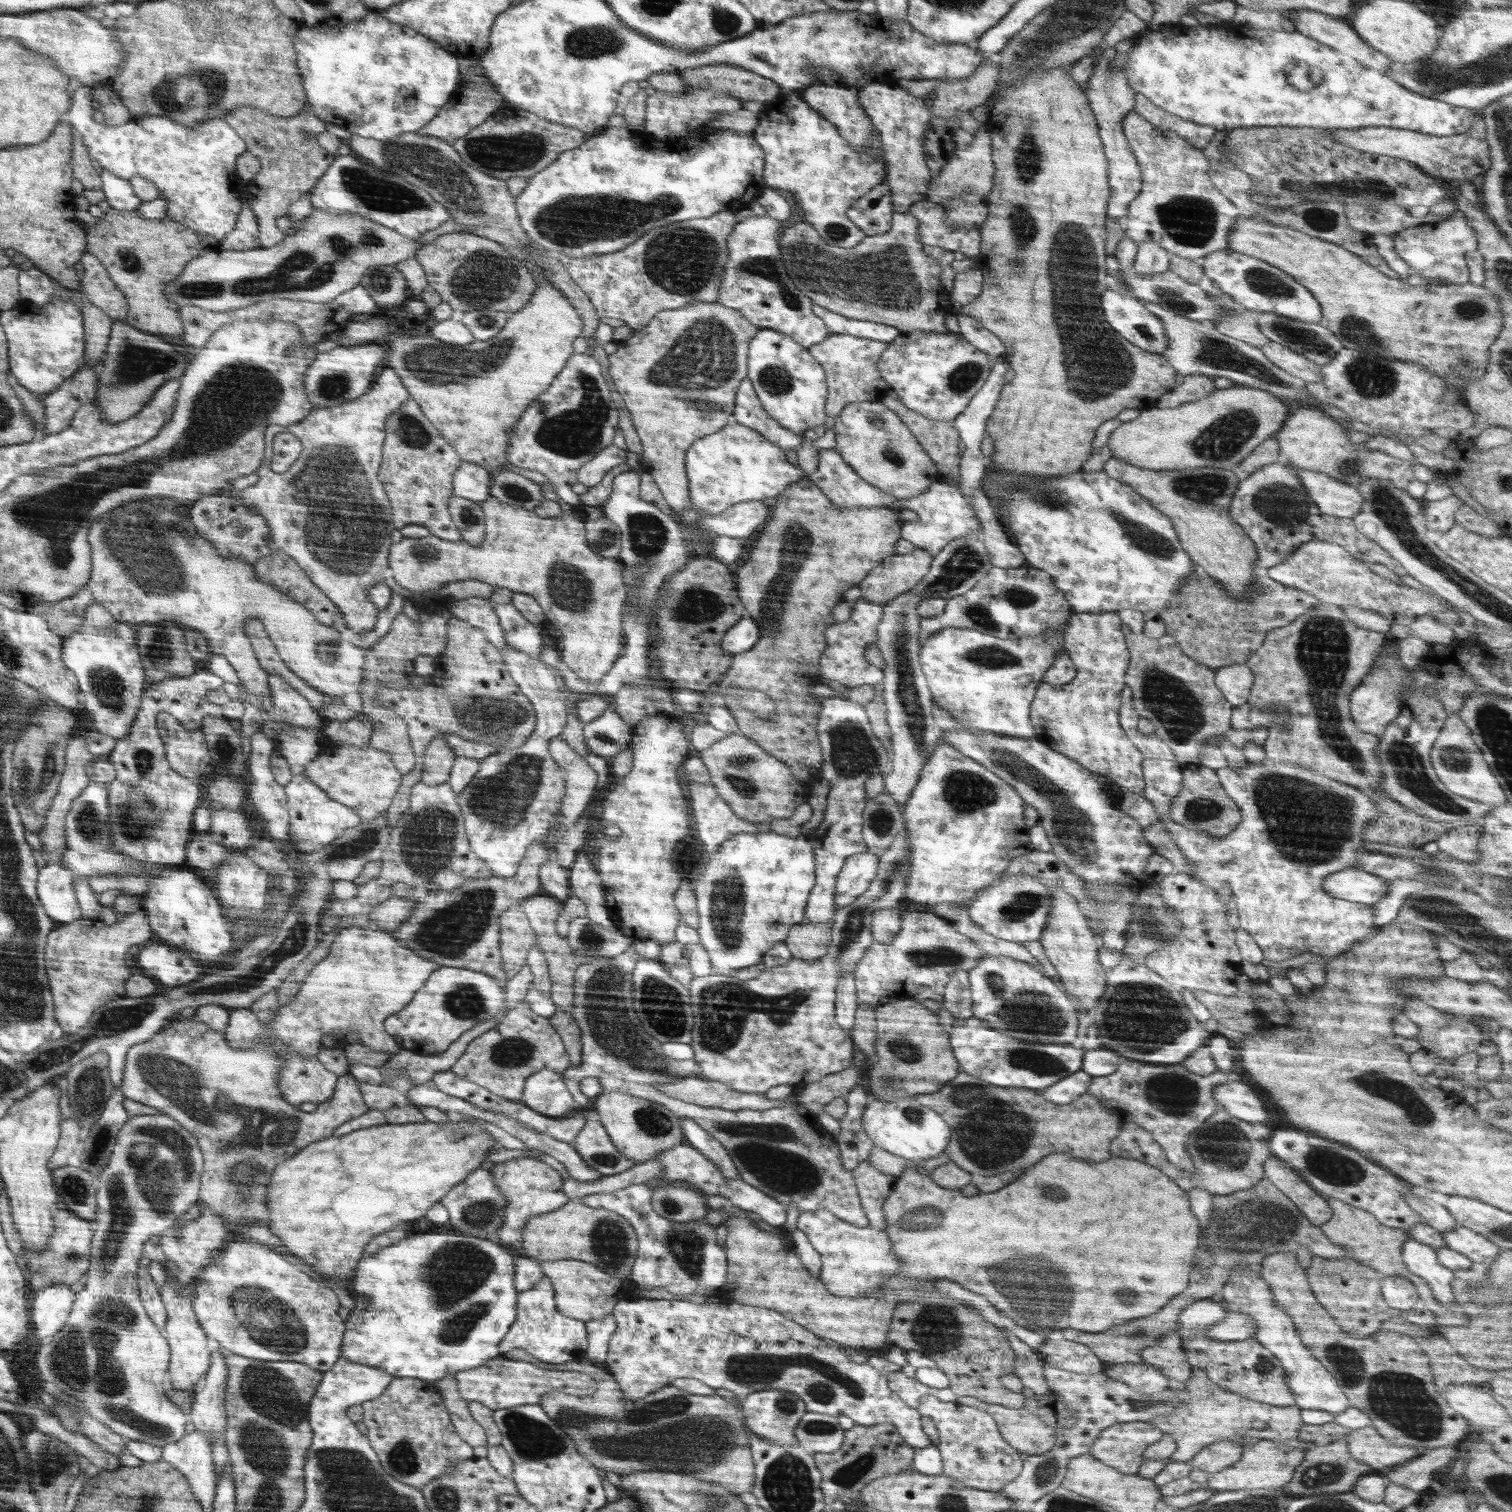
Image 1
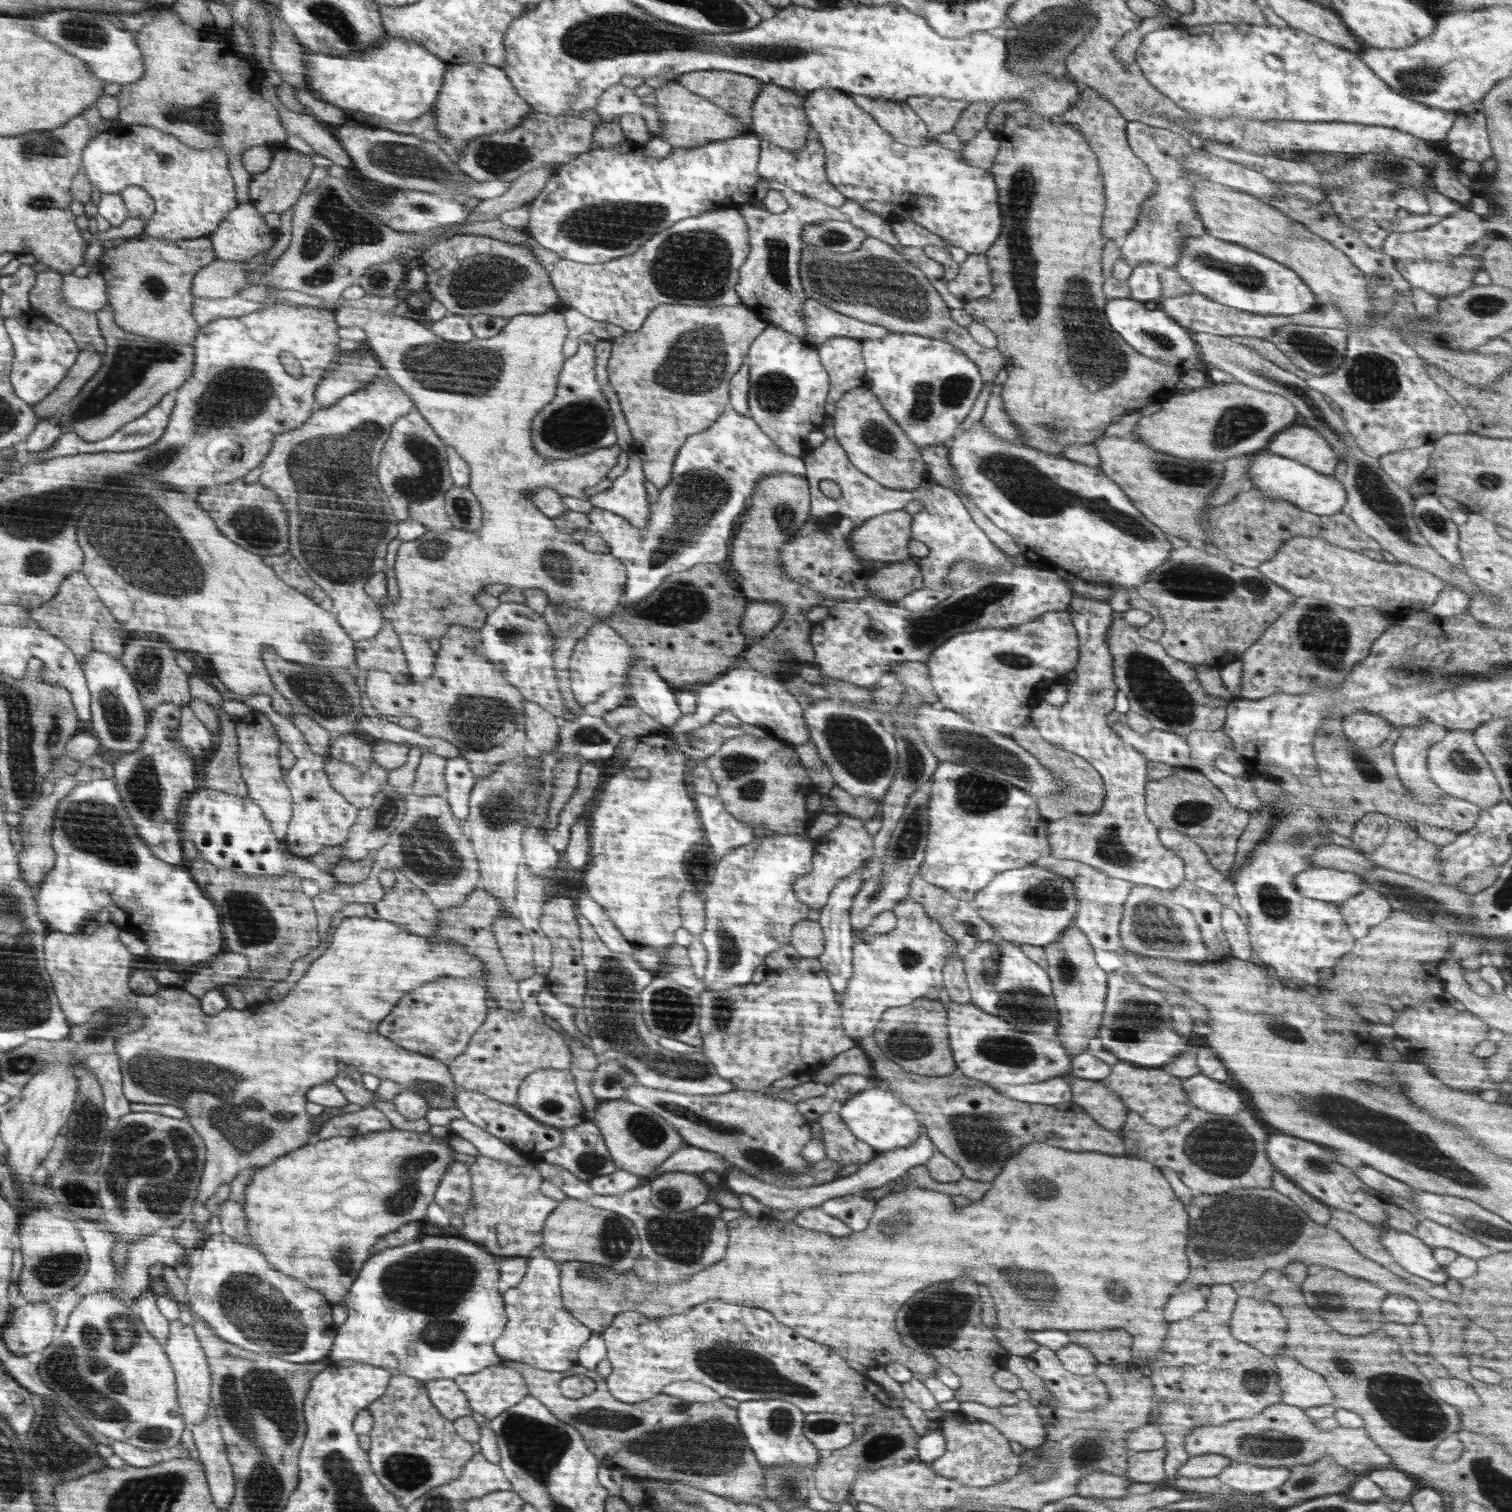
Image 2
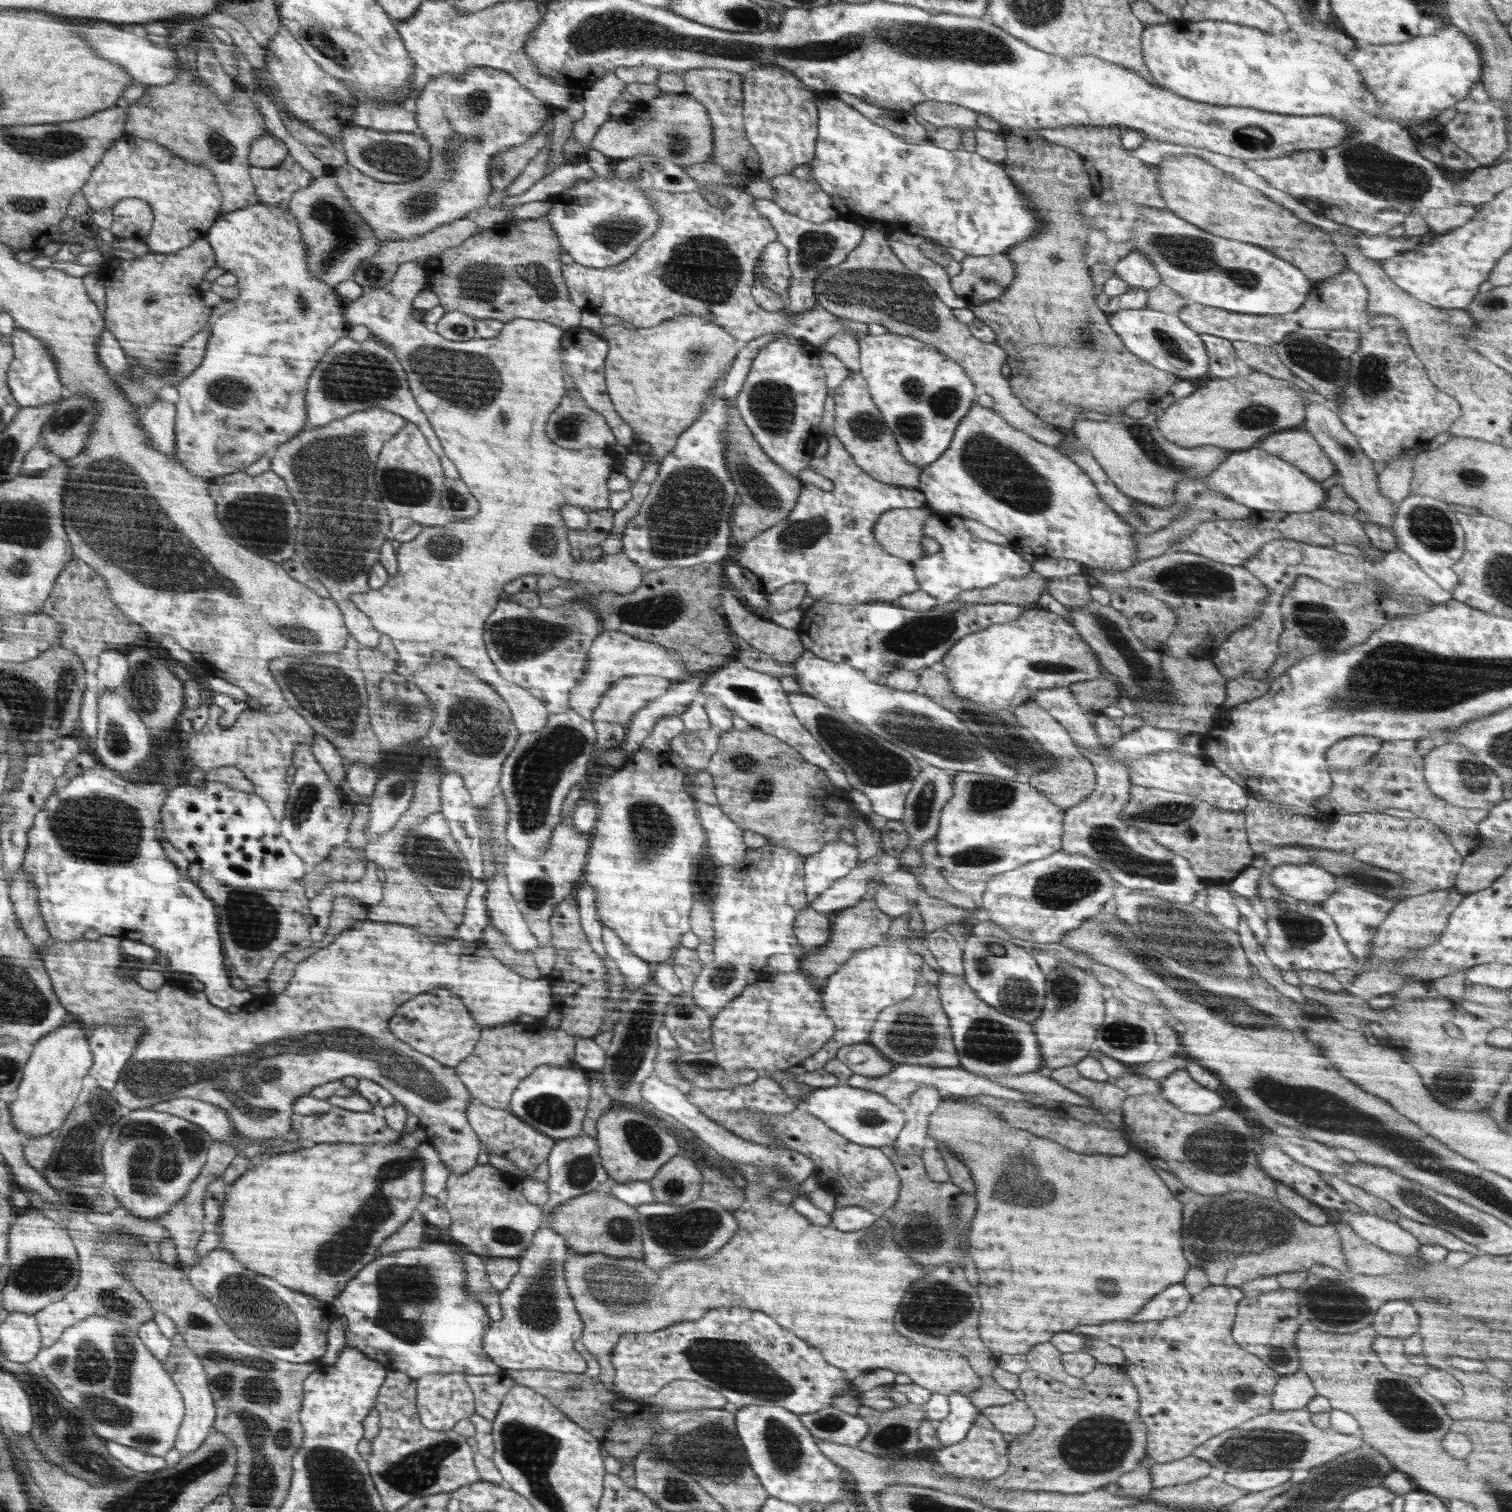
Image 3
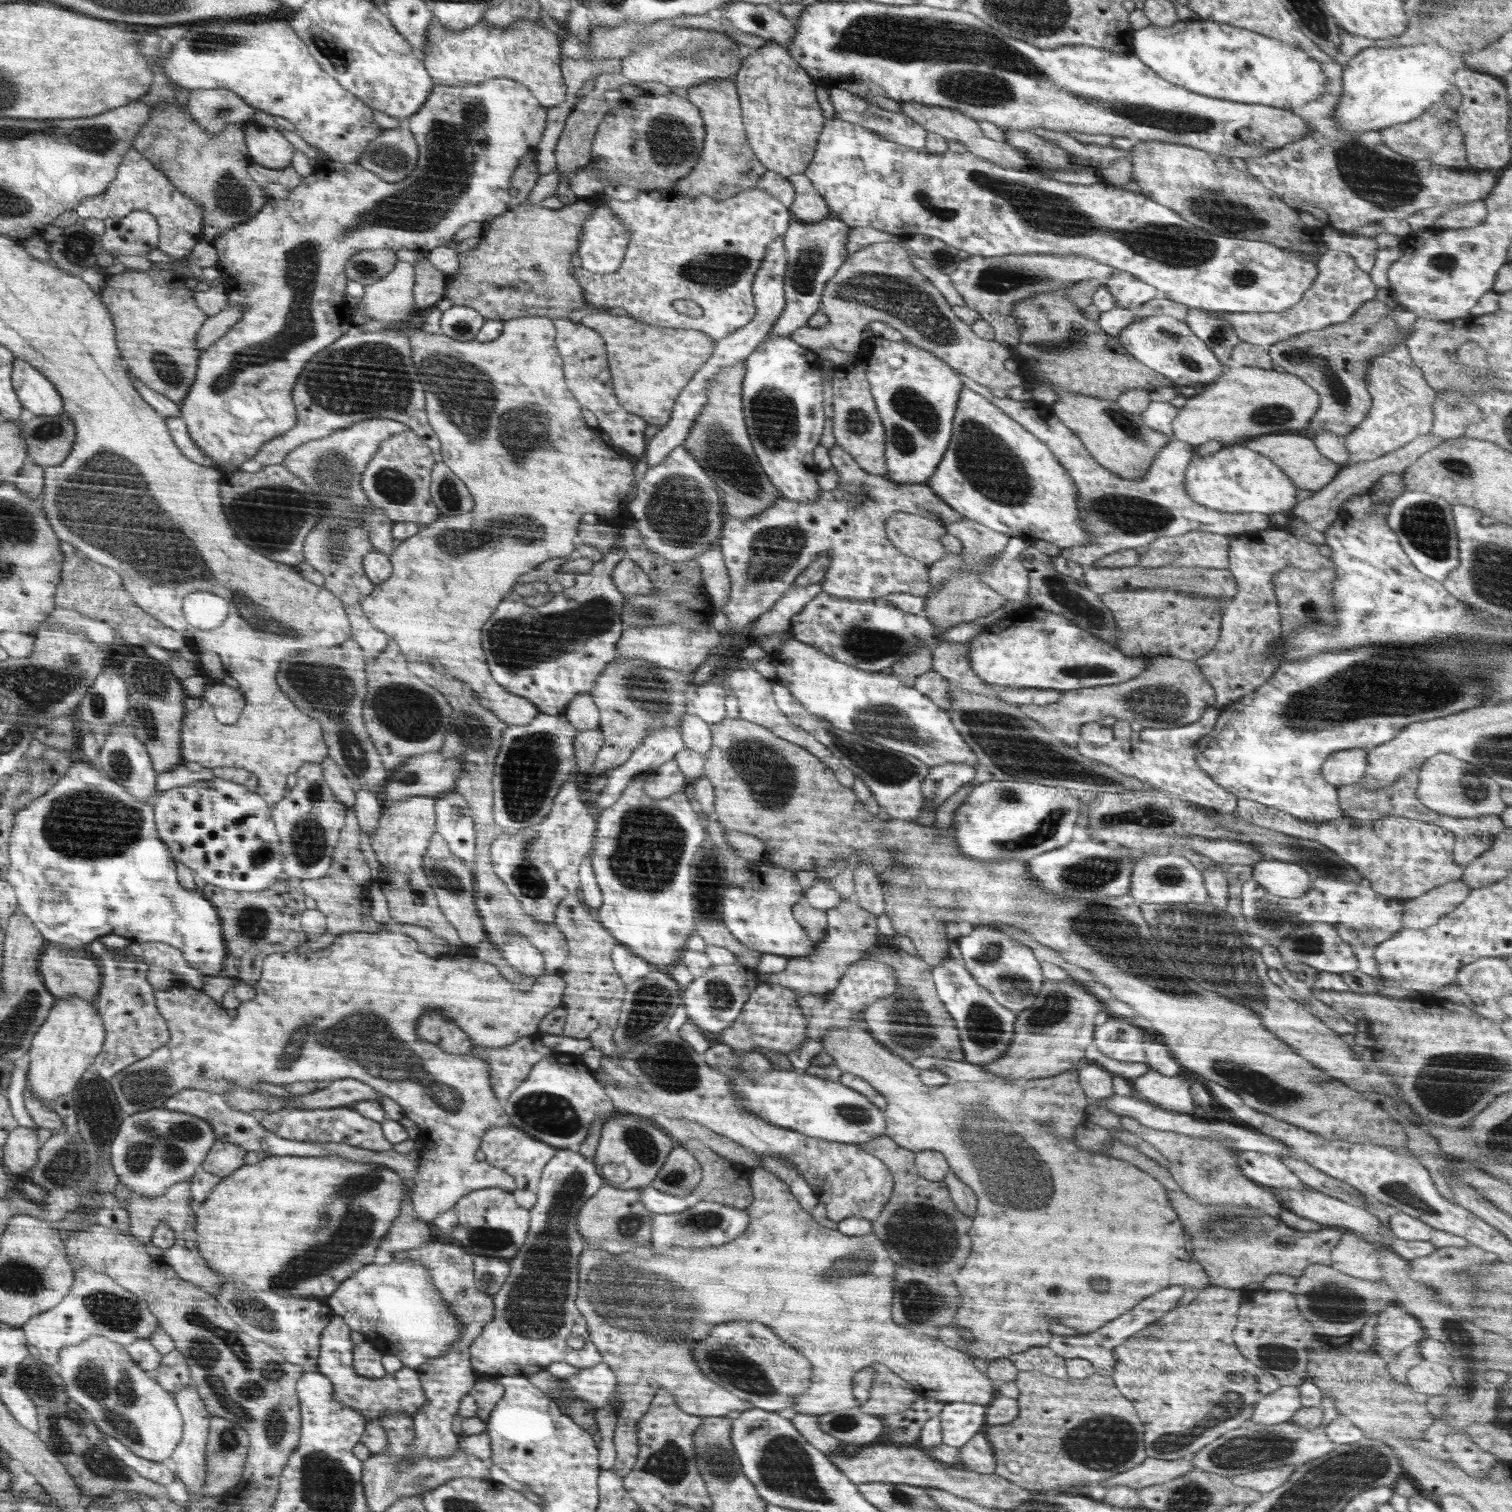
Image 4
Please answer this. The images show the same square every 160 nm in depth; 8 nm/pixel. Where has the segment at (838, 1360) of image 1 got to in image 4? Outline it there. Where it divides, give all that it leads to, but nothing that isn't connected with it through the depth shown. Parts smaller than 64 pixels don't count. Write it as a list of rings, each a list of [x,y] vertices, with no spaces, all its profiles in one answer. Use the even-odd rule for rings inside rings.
[[[746,1319],[726,1321],[714,1325],[709,1335],[701,1338],[695,1346],[696,1348],[691,1350],[691,1356],[706,1379],[724,1388],[735,1398],[750,1403],[752,1407],[769,1412],[790,1409],[794,1405],[794,1397],[802,1395],[810,1387],[810,1361],[798,1349],[786,1344],[786,1341],[782,1342],[782,1339],[764,1323]]]

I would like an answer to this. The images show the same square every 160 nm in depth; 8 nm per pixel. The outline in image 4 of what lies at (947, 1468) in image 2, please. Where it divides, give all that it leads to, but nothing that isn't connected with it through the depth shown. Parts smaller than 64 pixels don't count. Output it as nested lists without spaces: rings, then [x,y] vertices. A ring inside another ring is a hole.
[[[983,1430],[959,1448],[959,1464],[969,1471],[984,1474],[995,1472],[997,1458]]]

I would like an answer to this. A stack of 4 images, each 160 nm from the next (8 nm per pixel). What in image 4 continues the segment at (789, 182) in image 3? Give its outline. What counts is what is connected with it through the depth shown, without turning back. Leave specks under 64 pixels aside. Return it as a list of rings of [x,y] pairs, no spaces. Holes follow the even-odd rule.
[[[804,173],[793,174],[787,179],[795,190],[794,202],[791,205],[780,203],[780,200],[756,187],[724,200],[713,199],[708,195],[696,195],[692,198],[678,196],[670,188],[656,188],[653,191],[641,189],[636,198],[628,202],[606,197],[608,208],[627,230],[630,230],[630,242],[620,267],[614,272],[598,274],[582,267],[573,268],[573,276],[576,276],[578,284],[581,285],[584,300],[589,300],[593,306],[622,308],[628,312],[630,319],[644,324],[662,328],[696,329],[715,340],[734,334],[734,331],[748,324],[756,314],[751,288],[767,246],[779,236],[783,236],[792,216],[801,221],[813,222],[820,222],[832,216],[824,197]],[[674,300],[694,300],[702,307],[703,314],[700,317],[681,314],[672,307]]]

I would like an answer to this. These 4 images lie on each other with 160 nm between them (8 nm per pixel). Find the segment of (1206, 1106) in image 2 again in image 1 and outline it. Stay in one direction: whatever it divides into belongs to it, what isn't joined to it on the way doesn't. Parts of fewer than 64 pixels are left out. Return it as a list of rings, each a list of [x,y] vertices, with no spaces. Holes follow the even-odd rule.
[[[1227,1082],[1219,1084],[1213,1090],[1213,1097],[1219,1102],[1220,1108],[1246,1122],[1270,1122],[1268,1108],[1262,1098],[1244,1082]]]

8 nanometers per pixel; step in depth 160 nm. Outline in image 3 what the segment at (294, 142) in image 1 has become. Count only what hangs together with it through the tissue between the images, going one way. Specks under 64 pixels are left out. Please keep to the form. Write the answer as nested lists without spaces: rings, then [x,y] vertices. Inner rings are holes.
[[[291,155],[278,168],[251,168],[250,174],[256,185],[258,200],[262,205],[270,207],[276,207],[284,200],[288,202],[297,191],[313,182],[312,175]]]

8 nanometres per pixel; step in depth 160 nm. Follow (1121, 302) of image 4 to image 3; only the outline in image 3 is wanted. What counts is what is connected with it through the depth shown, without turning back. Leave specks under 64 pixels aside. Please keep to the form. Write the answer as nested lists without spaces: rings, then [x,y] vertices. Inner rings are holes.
[[[1130,251],[1125,257],[1122,257],[1112,269],[1116,275],[1129,284],[1129,288],[1140,287],[1148,292],[1161,283],[1161,278],[1155,264],[1151,263],[1151,260],[1148,257],[1143,257],[1140,254],[1140,251]]]

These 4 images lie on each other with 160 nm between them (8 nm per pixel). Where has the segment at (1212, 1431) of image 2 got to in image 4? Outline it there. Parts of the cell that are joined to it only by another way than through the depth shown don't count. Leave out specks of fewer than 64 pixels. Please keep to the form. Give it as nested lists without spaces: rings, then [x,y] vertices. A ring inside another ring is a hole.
[[[1292,1421],[1271,1426],[1262,1425],[1252,1423],[1248,1424],[1248,1428],[1236,1428],[1201,1448],[1191,1456],[1191,1463],[1195,1470],[1211,1472],[1221,1477],[1231,1477],[1268,1468],[1280,1468],[1288,1464],[1296,1468],[1328,1454],[1333,1448],[1333,1443],[1328,1440],[1322,1428],[1306,1430],[1294,1426]]]

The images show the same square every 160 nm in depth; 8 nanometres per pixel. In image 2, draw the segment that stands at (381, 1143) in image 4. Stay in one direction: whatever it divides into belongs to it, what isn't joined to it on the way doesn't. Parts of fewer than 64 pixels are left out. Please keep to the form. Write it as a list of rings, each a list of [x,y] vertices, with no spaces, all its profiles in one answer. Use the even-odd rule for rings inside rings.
[[[366,1107],[356,1112],[338,1115],[338,1117],[329,1120],[320,1127],[318,1136],[320,1141],[341,1137],[354,1138],[392,1128],[392,1122],[385,1113],[374,1107]]]

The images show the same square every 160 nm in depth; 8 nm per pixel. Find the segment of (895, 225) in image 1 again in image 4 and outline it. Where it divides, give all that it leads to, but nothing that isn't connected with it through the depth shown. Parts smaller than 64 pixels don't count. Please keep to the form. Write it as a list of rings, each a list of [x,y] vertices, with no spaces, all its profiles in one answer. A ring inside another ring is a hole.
[[[875,242],[850,255],[825,284],[821,302],[821,312],[830,321],[817,328],[801,326],[790,335],[794,342],[805,348],[817,351],[834,346],[840,352],[856,356],[863,331],[870,323],[879,320],[901,332],[909,343],[935,354],[957,372],[984,387],[1008,392],[1013,386],[1026,385],[1022,375],[1004,368],[1004,360],[1011,358],[1008,347],[976,336],[971,325],[954,314],[927,276],[913,267],[910,251],[902,242]]]

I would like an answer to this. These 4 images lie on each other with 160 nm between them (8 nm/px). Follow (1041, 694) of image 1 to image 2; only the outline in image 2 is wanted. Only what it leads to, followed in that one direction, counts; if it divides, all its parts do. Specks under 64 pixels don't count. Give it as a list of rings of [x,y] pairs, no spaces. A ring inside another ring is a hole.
[[[1087,594],[1072,595],[1066,612],[1073,620],[1079,640],[1078,660],[1072,670],[1076,682],[1072,686],[1066,686],[1067,697],[1061,705],[1054,706],[1048,701],[1038,702],[1030,710],[1029,716],[1044,740],[1055,744],[1060,750],[1067,750],[1081,756],[1100,773],[1104,781],[1105,797],[1102,808],[1098,812],[1078,813],[1072,817],[1066,816],[1056,820],[1056,822],[1049,821],[1047,824],[1049,854],[1054,858],[1079,860],[1098,868],[1100,872],[1104,872],[1108,876],[1130,880],[1134,884],[1148,884],[1148,886],[1156,886],[1162,890],[1176,888],[1184,880],[1183,860],[1160,842],[1157,828],[1145,813],[1148,760],[1141,752],[1136,749],[1132,750],[1132,747],[1130,748],[1128,743],[1114,732],[1107,721],[1107,716],[1114,711],[1114,696],[1118,688],[1114,684],[1113,656],[1109,644],[1105,640],[1107,640],[1107,632],[1116,614],[1109,603],[1094,600]]]

